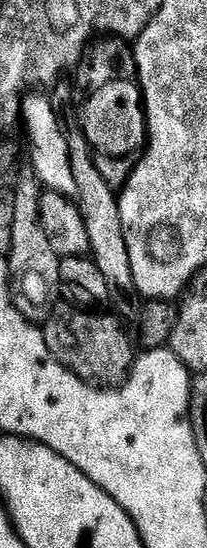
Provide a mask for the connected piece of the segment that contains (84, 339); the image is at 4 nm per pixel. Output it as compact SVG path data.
M54 309L43 322L47 348L53 353L54 358L91 386L120 386L128 378L135 361L133 342L125 331L126 323L112 313L109 315L86 309L65 309L67 310Z

